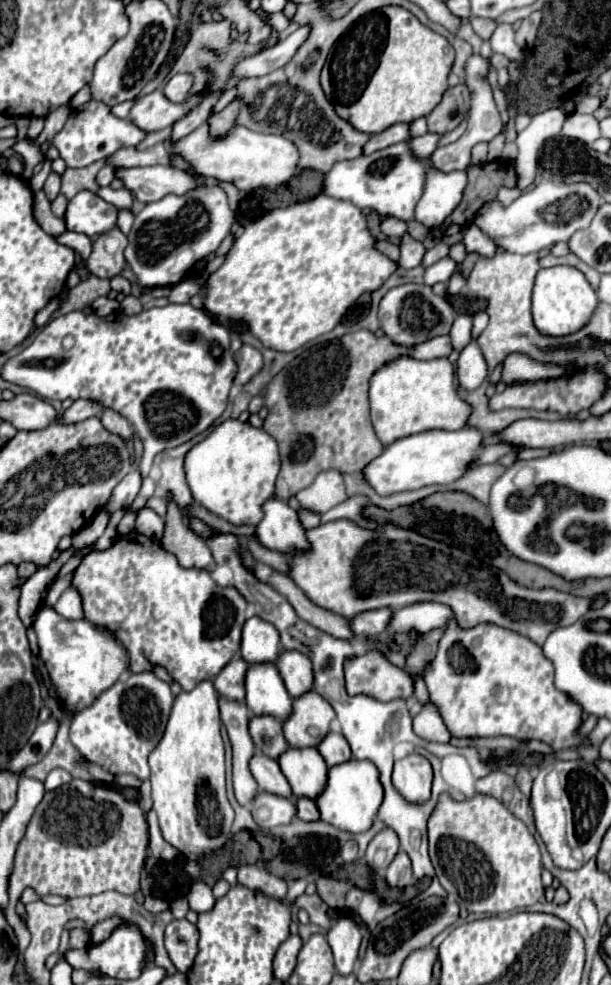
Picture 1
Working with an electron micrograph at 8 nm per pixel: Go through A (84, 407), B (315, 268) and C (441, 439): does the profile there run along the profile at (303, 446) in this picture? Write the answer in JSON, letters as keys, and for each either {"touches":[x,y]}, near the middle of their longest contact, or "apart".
{"A":"apart","B":{"touches":[307,345]},"C":{"touches":[372,459]}}

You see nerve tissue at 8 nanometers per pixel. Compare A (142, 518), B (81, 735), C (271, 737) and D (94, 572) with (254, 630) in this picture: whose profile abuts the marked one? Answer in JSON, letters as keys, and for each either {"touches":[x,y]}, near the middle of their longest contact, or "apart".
{"A":"apart","B":"apart","C":"apart","D":{"touches":[240,636]}}

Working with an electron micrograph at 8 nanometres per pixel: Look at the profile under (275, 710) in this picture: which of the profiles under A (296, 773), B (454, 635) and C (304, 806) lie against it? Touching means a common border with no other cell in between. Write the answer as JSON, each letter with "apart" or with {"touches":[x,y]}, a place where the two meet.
{"A":"apart","B":"apart","C":"apart"}

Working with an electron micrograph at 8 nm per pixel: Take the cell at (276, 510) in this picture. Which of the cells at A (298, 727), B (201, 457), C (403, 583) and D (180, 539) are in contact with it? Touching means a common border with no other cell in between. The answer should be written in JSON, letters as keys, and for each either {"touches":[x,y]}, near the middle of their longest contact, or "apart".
{"A":"apart","B":{"touches":[263,510]},"C":{"touches":[308,544]},"D":"apart"}

